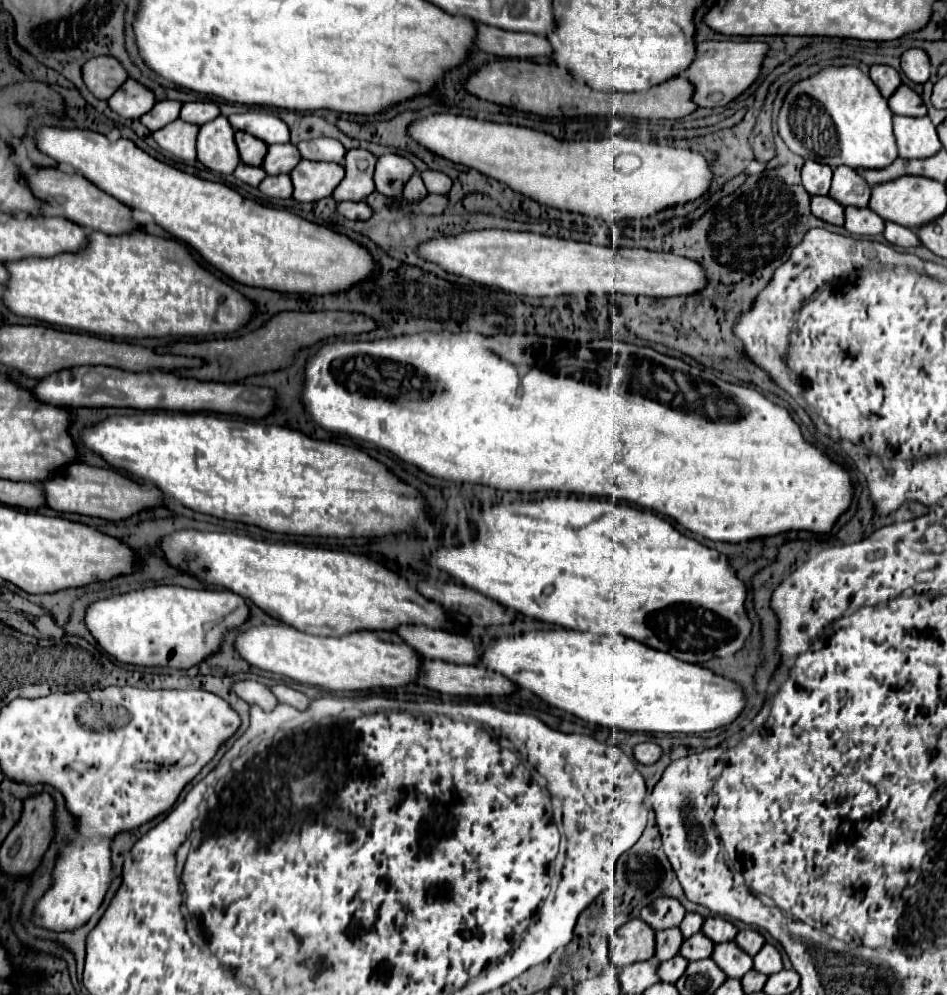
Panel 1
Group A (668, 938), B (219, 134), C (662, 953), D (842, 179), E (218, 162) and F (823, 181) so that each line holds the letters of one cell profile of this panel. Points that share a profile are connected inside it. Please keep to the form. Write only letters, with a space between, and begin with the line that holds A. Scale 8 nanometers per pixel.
A C
B E
D
F

